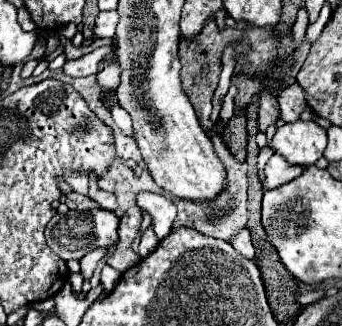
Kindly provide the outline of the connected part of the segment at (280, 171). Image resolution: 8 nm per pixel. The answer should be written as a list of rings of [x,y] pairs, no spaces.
[[[272,154],[272,158],[266,164],[266,188],[278,188],[284,182],[294,180],[302,172],[304,168],[286,162],[286,158],[280,154]]]

